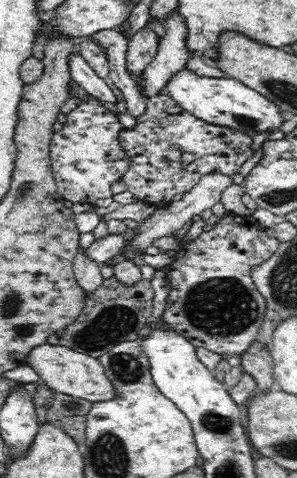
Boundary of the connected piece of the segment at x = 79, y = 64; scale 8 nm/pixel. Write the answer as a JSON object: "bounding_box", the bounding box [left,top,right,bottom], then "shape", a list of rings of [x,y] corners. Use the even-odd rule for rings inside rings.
{"bounding_box":[68,55,116,103],"shape":[[[68,55],[69,71],[72,82],[78,82],[83,89],[100,101],[116,103],[116,95],[111,91],[98,74],[90,67],[90,64],[80,55]]]}

